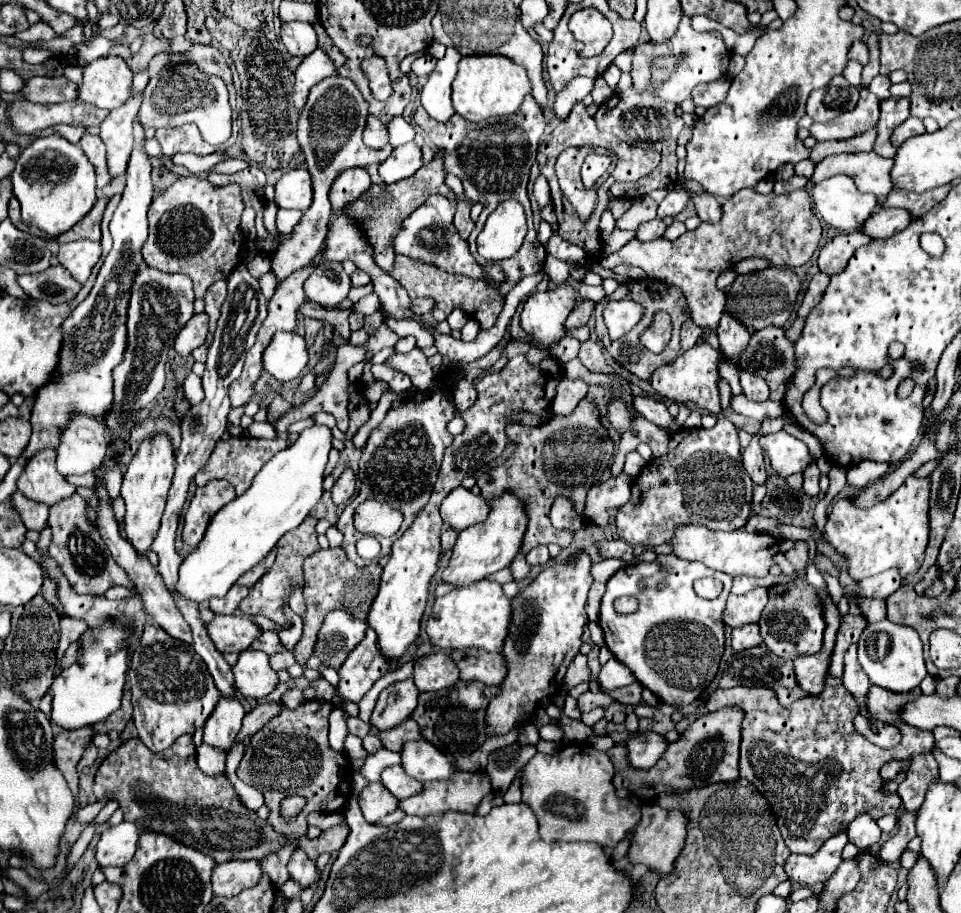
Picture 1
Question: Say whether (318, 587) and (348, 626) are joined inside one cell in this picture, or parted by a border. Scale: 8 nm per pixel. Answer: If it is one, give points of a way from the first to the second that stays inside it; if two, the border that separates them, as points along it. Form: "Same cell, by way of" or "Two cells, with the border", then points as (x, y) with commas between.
Two cells, with the border (314, 653), (318, 633), (324, 624), (324, 619), (333, 610), (344, 610), (346, 613), (352, 614), (352, 617), (367, 622)

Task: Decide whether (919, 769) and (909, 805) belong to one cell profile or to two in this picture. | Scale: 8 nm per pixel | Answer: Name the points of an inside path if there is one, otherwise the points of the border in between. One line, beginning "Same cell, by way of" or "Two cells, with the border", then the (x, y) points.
Same cell, by way of (916, 800)

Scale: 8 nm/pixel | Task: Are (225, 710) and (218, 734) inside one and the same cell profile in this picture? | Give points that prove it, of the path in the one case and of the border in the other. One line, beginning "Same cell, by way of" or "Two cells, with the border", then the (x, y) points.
Same cell, by way of (226, 722)

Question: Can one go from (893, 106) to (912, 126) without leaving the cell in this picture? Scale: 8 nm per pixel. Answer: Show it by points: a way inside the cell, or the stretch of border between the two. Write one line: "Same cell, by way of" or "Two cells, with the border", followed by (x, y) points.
Two cells, with the border (897, 150), (890, 141), (892, 133), (898, 125), (901, 125), (911, 116)

